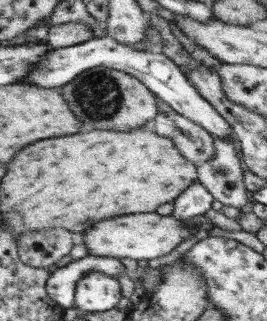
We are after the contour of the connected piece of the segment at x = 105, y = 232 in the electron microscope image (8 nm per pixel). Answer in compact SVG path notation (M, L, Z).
M157 212L127 214L117 219L99 221L83 234L83 243L91 257L121 257L140 260L152 260L171 253L185 238L189 237L189 225L171 214L161 216Z

